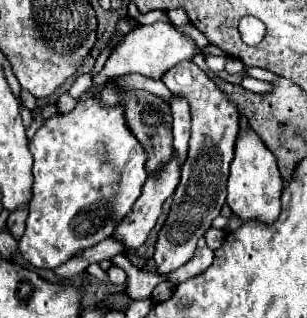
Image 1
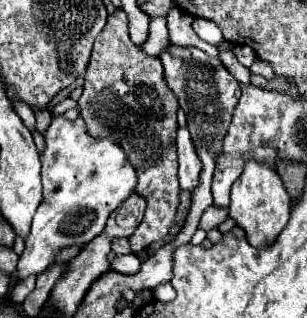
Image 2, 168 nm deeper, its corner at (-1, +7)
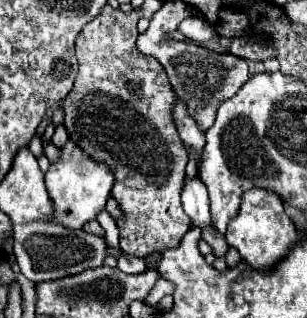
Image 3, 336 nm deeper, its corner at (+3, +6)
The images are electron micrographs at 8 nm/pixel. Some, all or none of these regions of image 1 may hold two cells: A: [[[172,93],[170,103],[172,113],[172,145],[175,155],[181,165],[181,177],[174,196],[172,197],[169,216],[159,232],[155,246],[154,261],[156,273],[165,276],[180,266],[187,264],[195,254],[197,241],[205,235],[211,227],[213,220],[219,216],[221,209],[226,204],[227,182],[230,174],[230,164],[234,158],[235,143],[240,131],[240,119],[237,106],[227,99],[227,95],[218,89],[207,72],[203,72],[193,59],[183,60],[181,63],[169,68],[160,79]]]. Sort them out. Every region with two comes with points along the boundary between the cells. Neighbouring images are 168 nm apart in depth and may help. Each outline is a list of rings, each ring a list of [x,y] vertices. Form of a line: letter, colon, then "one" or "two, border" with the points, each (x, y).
A: two, border (172, 95), (182, 97), (188, 104), (189, 109), (190, 127), (187, 154), (181, 166)

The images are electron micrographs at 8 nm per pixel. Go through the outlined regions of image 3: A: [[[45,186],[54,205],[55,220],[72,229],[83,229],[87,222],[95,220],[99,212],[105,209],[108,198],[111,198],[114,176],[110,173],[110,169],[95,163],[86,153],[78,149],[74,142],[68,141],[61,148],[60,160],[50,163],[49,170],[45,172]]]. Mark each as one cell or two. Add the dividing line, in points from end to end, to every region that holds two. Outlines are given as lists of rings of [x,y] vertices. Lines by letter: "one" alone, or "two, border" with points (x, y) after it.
A: one

